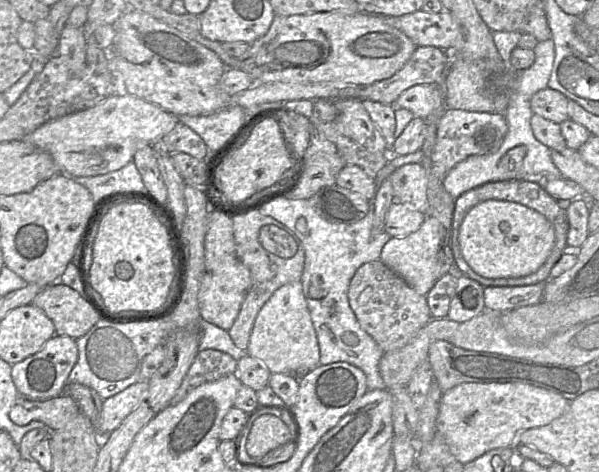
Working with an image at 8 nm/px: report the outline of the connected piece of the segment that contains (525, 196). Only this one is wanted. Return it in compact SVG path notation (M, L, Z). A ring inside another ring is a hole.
M506 180L506 181L485 183L481 186L478 186L465 192L464 194L455 199L455 208L452 217L452 227L451 227L451 248L454 257L453 270L455 270L456 274L458 275L464 275L475 280L483 287L525 286L525 285L533 285L539 282L545 282L550 277L550 272L554 267L554 265L559 261L562 254L568 249L567 245L568 229L569 224L567 220L566 210L563 210L563 208L561 208L558 205L556 199L554 199L537 182L528 180ZM487 200L505 200L525 205L531 209L538 211L552 223L555 232L555 243L546 262L536 272L520 278L489 279L478 275L465 261L464 257L462 256L459 244L459 228L468 211L475 205Z

